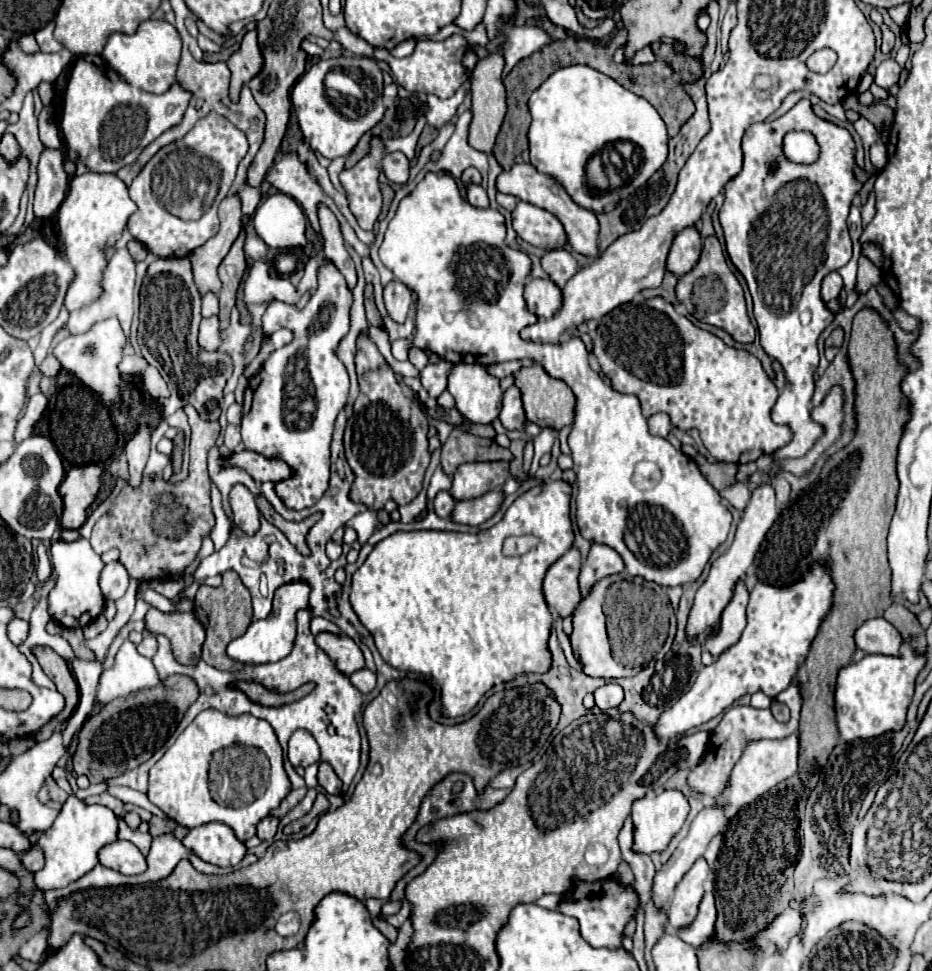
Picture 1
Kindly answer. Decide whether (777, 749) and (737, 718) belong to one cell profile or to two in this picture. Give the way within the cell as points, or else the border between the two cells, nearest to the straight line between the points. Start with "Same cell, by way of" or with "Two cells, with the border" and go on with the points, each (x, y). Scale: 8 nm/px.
Two cells, with the border (711, 799), (715, 798), (726, 787), (734, 766), (740, 761), (744, 748), (750, 742), (782, 740), (782, 738), (798, 733)

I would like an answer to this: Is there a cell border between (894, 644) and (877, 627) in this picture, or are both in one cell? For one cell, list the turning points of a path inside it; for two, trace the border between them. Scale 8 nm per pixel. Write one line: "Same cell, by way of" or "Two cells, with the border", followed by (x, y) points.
Same cell, by way of (886, 638)

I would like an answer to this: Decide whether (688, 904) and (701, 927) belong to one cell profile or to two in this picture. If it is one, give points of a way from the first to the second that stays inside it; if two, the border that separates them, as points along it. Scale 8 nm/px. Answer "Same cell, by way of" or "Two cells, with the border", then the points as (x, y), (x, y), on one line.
Two cells, with the border (676, 931), (677, 929), (689, 926), (694, 921), (700, 902), (707, 889)

